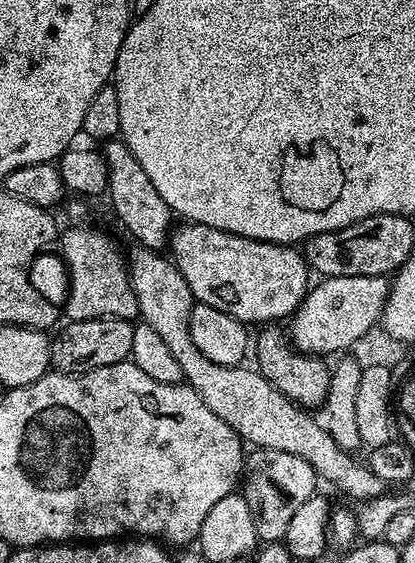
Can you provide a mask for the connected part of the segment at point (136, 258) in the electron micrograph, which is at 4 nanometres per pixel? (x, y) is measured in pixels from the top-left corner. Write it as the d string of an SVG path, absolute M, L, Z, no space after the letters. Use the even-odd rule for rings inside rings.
M136 245L134 249L135 251L129 254L129 277L139 305L138 317L146 325L156 329L157 334L165 340L165 344L169 344L169 348L175 353L181 364L183 382L194 388L197 396L201 396L201 400L205 400L205 404L209 404L209 408L213 408L213 412L217 412L217 416L221 416L221 420L225 420L225 424L229 424L229 428L236 430L244 443L261 450L273 448L277 452L293 452L293 456L301 456L301 460L309 460L309 464L322 481L324 478L325 481L332 482L337 489L348 494L349 497L355 498L356 503L367 502L370 498L384 494L385 484L381 480L381 476L373 476L366 461L359 459L358 462L355 459L358 457L352 451L342 450L337 444L337 440L333 440L333 436L327 431L326 425L320 419L318 422L311 415L314 413L308 412L296 402L290 402L272 382L265 380L265 376L259 373L258 369L252 368L250 365L247 367L247 364L238 366L213 364L213 360L201 356L197 344L193 344L193 336L189 336L189 312L193 312L196 301L191 295L189 284L185 284L185 276L181 275L174 261L160 251L146 250L141 245Z

